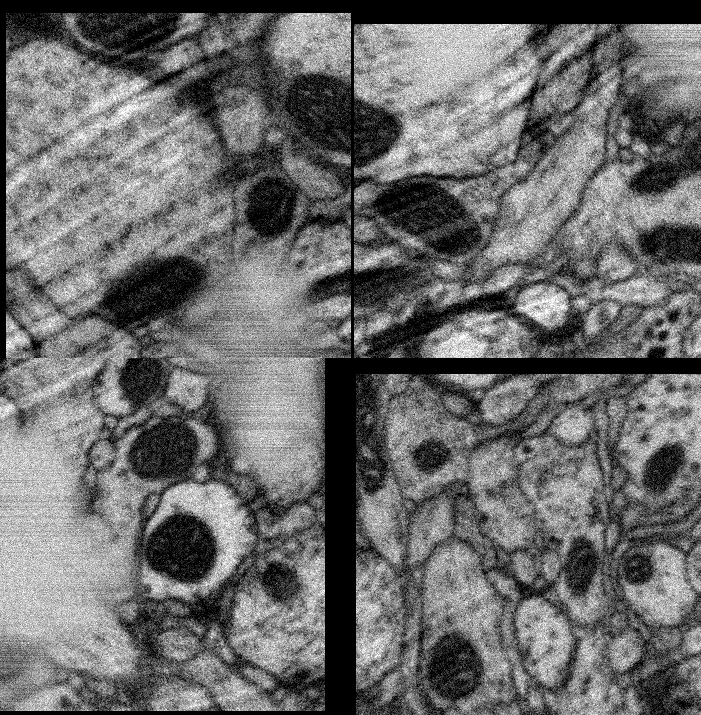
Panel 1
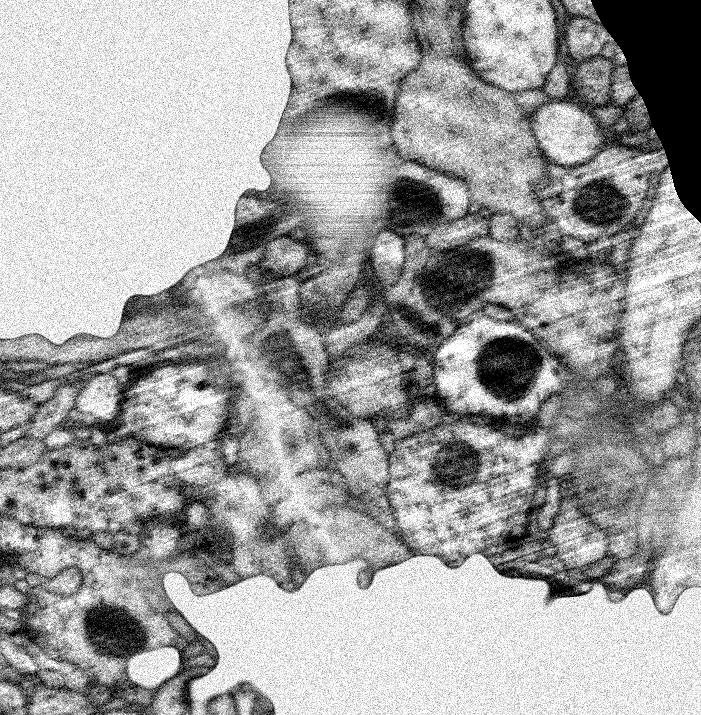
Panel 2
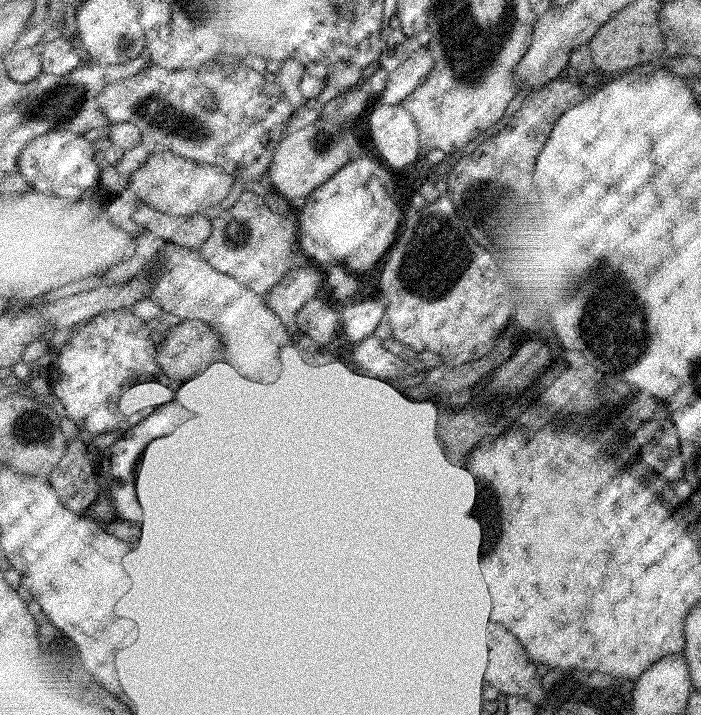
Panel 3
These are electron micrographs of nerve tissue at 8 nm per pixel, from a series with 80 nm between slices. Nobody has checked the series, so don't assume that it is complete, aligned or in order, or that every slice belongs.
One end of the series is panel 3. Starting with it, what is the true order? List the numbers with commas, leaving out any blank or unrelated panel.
3, 1, 2

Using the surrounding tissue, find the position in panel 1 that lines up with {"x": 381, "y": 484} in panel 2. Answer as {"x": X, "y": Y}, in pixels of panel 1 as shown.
{"x": 388, "y": 558}

